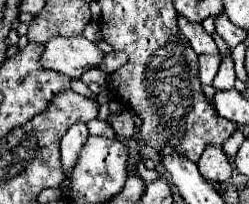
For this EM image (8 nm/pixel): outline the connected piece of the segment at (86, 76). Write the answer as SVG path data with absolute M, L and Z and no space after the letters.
M88 69L88 71L84 71L82 73L82 77L80 77L84 83L90 83L90 81L94 81L94 83L98 83L98 85L106 85L106 79L108 79L108 75L106 73L102 73L100 69Z

